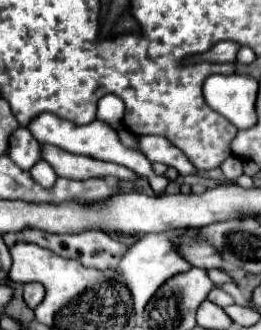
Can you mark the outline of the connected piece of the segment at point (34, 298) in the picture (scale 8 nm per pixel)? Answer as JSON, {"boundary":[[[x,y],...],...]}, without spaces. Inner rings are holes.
{"boundary":[[[26,283],[24,285],[24,301],[30,309],[36,309],[38,303],[44,299],[44,287],[40,283]]]}

